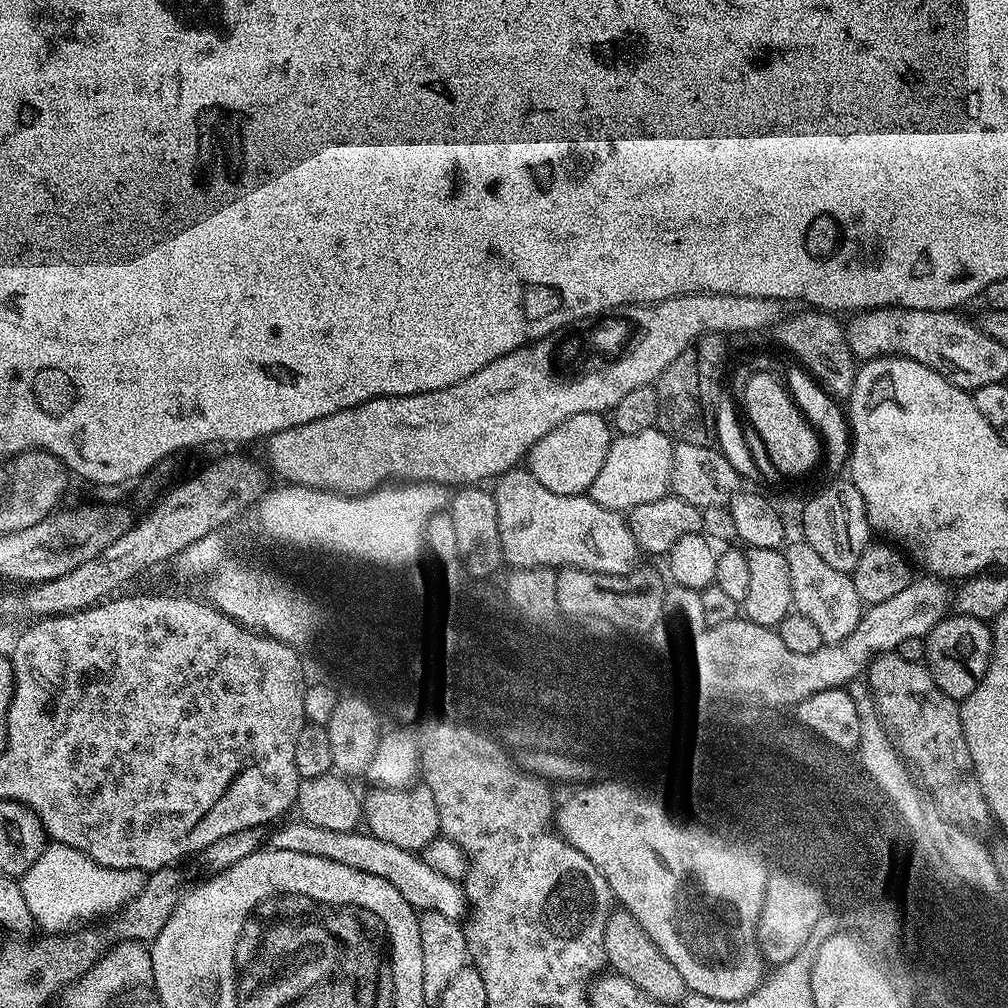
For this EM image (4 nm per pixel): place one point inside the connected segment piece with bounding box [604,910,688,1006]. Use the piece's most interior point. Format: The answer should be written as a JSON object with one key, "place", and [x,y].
{"place":[629,952]}

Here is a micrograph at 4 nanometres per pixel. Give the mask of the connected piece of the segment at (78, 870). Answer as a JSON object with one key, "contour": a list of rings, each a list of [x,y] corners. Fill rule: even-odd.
{"contour":[[[48,842],[38,854],[38,862],[19,877],[19,882],[33,921],[39,927],[41,924],[45,933],[60,934],[81,922],[93,921],[90,919],[103,912],[115,913],[140,893],[145,879],[145,872],[137,868],[102,866],[75,846]]]}

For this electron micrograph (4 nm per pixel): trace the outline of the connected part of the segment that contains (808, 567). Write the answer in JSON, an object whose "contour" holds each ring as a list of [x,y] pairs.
{"contour":[[[802,538],[787,543],[784,557],[790,567],[793,609],[813,622],[821,631],[825,643],[836,644],[845,640],[857,628],[864,613],[864,603],[856,590],[853,577],[827,565]]]}

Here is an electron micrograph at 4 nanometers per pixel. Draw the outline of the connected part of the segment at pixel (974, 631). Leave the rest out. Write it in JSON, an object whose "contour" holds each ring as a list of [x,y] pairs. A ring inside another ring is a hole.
{"contour":[[[945,615],[927,634],[926,667],[934,682],[951,700],[962,702],[986,674],[992,657],[992,630],[985,621],[969,616]]]}

